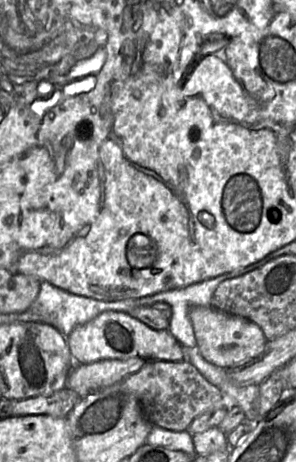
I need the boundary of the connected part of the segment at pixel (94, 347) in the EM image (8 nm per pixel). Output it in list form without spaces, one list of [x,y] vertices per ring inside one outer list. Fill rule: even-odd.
[[[105,311],[91,321],[76,326],[67,336],[67,343],[75,365],[133,357],[139,357],[146,361],[184,360],[182,346],[169,330],[153,329],[124,311]]]

